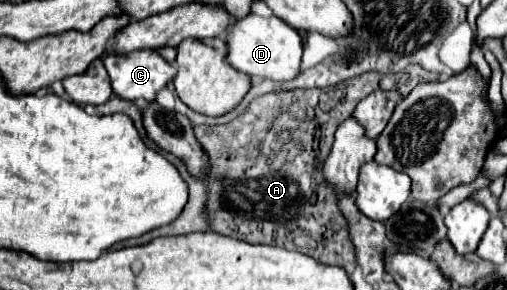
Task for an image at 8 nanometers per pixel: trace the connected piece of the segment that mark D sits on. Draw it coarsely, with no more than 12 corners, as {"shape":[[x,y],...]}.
{"shape":[[245,16],[227,62],[247,76],[291,80],[303,42],[277,16]]}

